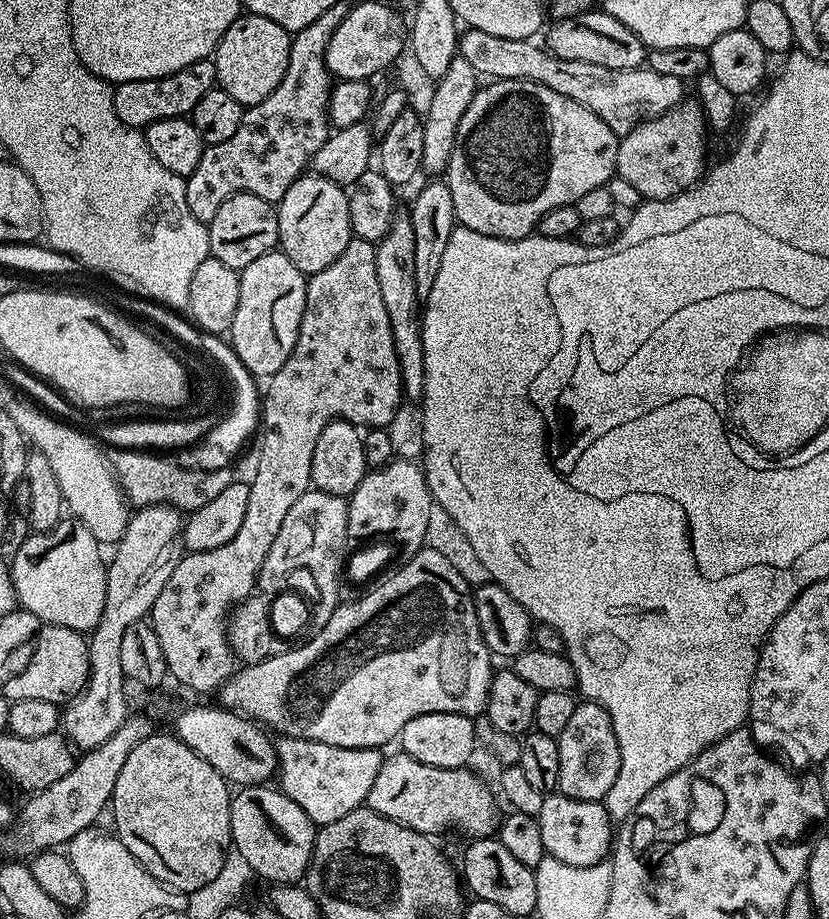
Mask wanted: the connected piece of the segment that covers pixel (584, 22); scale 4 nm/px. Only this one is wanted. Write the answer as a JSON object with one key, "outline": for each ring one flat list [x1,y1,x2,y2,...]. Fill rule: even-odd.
{"outline":[[585,10,557,21,549,30,548,44,546,43,547,51,553,56,578,62,594,62,594,66,606,66,610,70,638,68,645,63,646,46,640,41,638,34,634,34,630,26,622,26,618,18,614,18,606,11]]}

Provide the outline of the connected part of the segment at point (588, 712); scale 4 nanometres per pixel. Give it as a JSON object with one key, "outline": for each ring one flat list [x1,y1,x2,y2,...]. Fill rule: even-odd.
{"outline":[[591,702,577,703,566,730,558,738,558,782,559,795,575,800,603,801,614,786,620,769,618,738,614,734,612,719,607,710]]}

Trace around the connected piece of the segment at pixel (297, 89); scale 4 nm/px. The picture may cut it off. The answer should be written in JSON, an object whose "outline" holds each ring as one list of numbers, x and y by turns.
{"outline":[[338,2,330,6,326,14,310,22,310,26,295,33,290,46,290,62,286,66,282,82,278,82,276,89,266,98,262,98,262,102,245,107,242,122,238,122,238,131,232,137,226,138,226,142,209,144,205,147,198,162,198,170,194,170,194,174,190,174,184,182,186,202,194,218,198,218,203,224,209,224,214,214,218,214,218,206,222,206,226,198,239,192,258,194,258,198,263,200,279,202,286,194,286,190,290,190,292,183,300,179,302,173,309,167,312,155,328,141,330,135,328,99,332,93,334,77,324,64,324,55,334,30,338,30,342,18,346,18,348,9,347,3]]}

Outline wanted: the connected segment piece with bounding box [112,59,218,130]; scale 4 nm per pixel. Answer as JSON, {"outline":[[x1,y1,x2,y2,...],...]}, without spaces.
{"outline":[[211,59,199,60,162,78,122,82,112,89,114,114,118,114,118,118,126,126,143,130,162,118,187,117,194,106,198,106,198,98,217,87,217,84,216,65]]}

